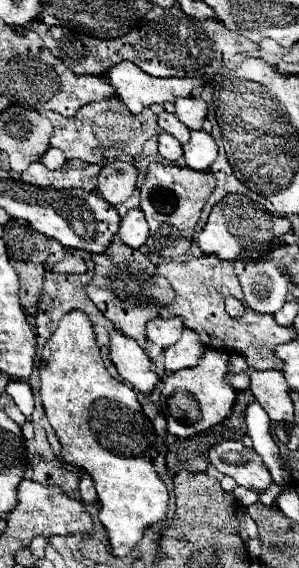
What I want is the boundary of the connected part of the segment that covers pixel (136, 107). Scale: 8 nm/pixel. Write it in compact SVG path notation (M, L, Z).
M120 61L106 71L106 81L116 89L116 97L124 103L124 107L130 113L138 115L142 113L144 107L152 103L166 103L166 101L174 103L178 97L190 97L190 91L198 85L204 85L206 79L160 79L160 77L152 77L144 73L132 61Z

